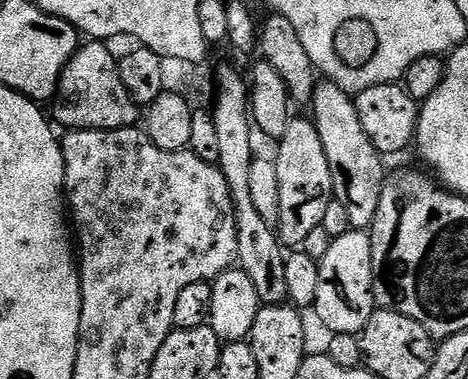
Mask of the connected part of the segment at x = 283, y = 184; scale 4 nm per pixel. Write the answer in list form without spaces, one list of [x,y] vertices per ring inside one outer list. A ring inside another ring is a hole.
[[[297,116],[292,117],[287,124],[286,131],[283,132],[283,136],[278,139],[276,146],[277,154],[274,154],[273,161],[275,163],[278,186],[278,224],[275,232],[278,236],[278,241],[286,249],[293,250],[300,247],[311,230],[321,224],[323,212],[332,199],[330,168],[323,153],[319,136],[313,128],[312,121],[306,117],[305,119],[297,118]]]

